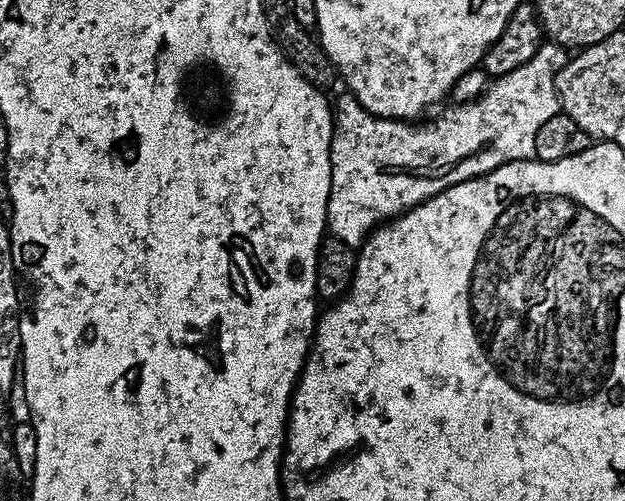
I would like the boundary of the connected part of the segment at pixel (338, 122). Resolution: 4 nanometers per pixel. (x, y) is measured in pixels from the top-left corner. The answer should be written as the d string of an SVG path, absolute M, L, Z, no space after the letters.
M543 43L536 55L516 71L493 78L479 101L466 101L455 109L446 109L427 125L396 117L378 117L364 109L349 91L342 91L333 102L334 134L330 153L330 194L326 208L329 236L358 247L383 223L389 223L422 201L440 195L456 183L483 177L493 169L513 161L528 161L536 151L536 131L560 112L556 75L568 60L563 45Z

